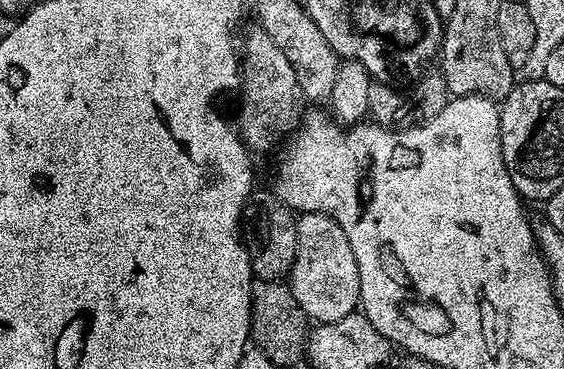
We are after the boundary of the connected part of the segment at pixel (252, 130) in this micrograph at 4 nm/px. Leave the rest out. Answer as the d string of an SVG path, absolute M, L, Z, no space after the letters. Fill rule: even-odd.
M253 23L245 33L239 72L242 79L239 86L241 106L237 109L235 128L241 140L253 151L273 149L277 144L278 148L286 134L302 120L303 94L297 82L295 67L291 67L291 59L287 59L287 55L283 55L283 51L275 47L275 39L271 39L271 35L267 35L267 31L259 23Z

